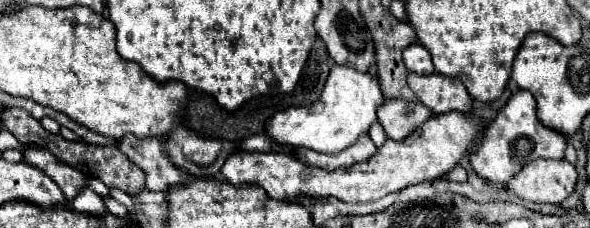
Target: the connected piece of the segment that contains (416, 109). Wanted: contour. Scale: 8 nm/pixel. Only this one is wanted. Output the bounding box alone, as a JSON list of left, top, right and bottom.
[377,99,433,141]

